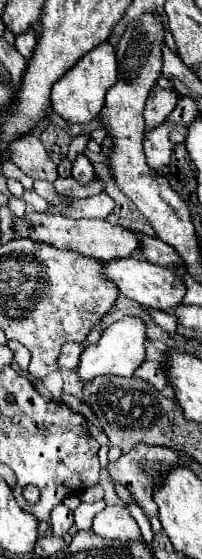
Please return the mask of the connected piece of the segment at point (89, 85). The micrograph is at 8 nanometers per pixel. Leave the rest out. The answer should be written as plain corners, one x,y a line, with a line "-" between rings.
105,41
97,45
93,51
89,51
75,67
63,75
51,91
51,105
57,115
61,115
67,121
73,123
89,123
99,115
99,111
105,105
105,93
111,85
115,85
117,79
117,57
115,57
115,47

